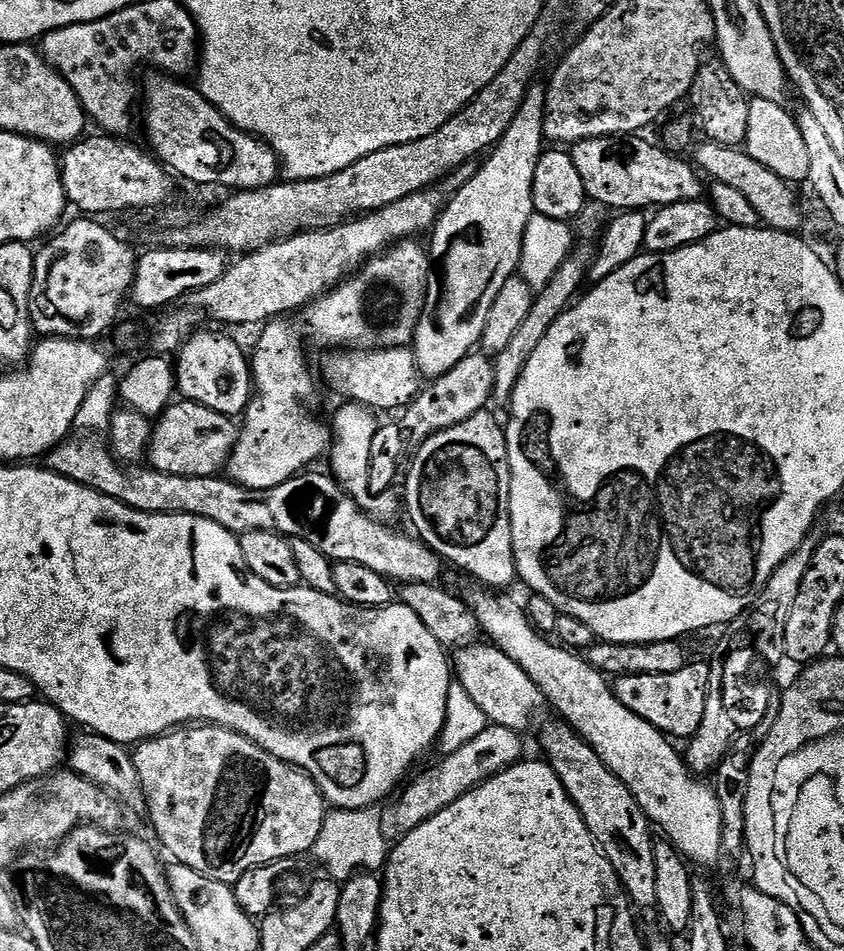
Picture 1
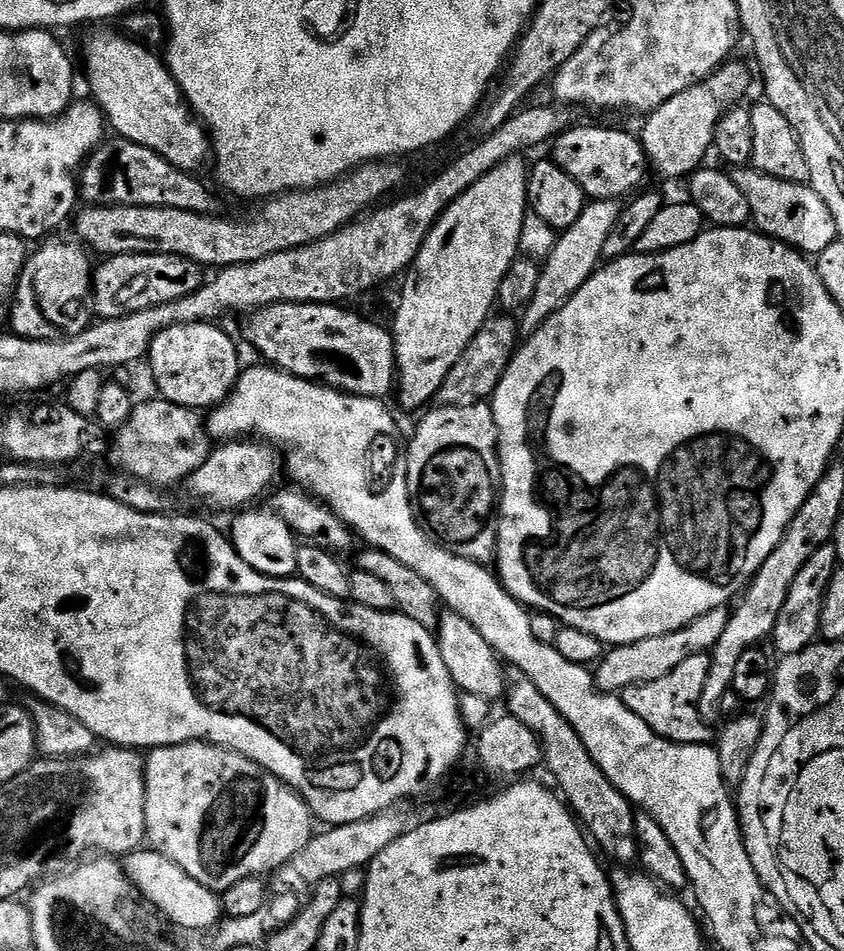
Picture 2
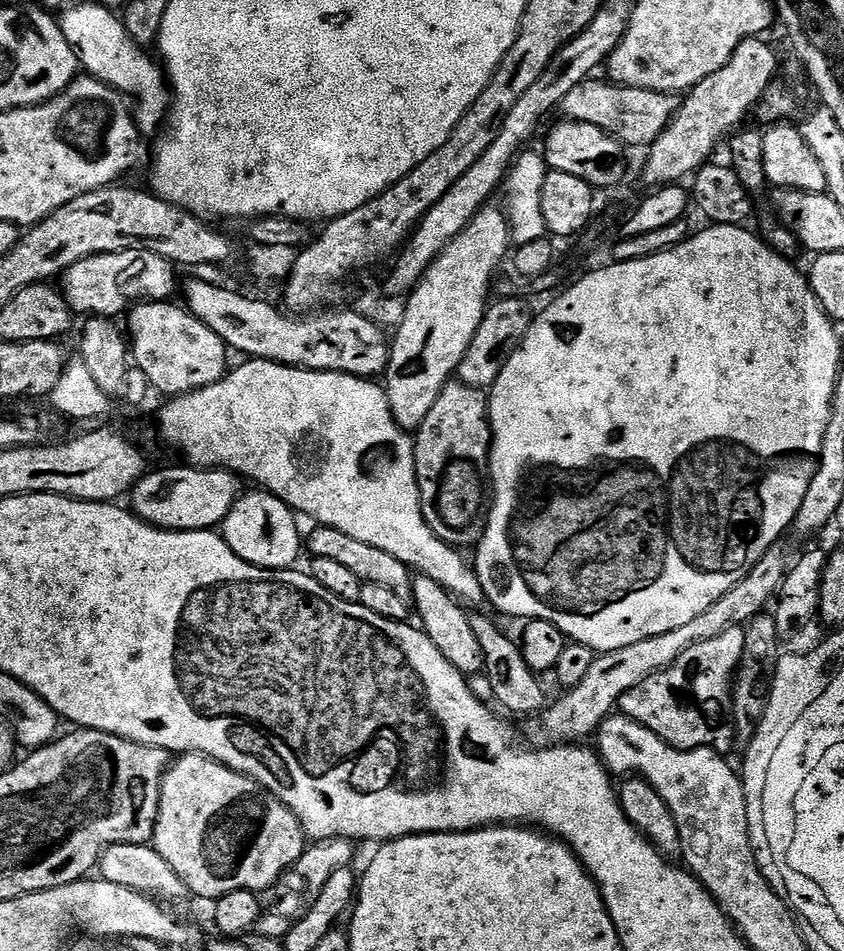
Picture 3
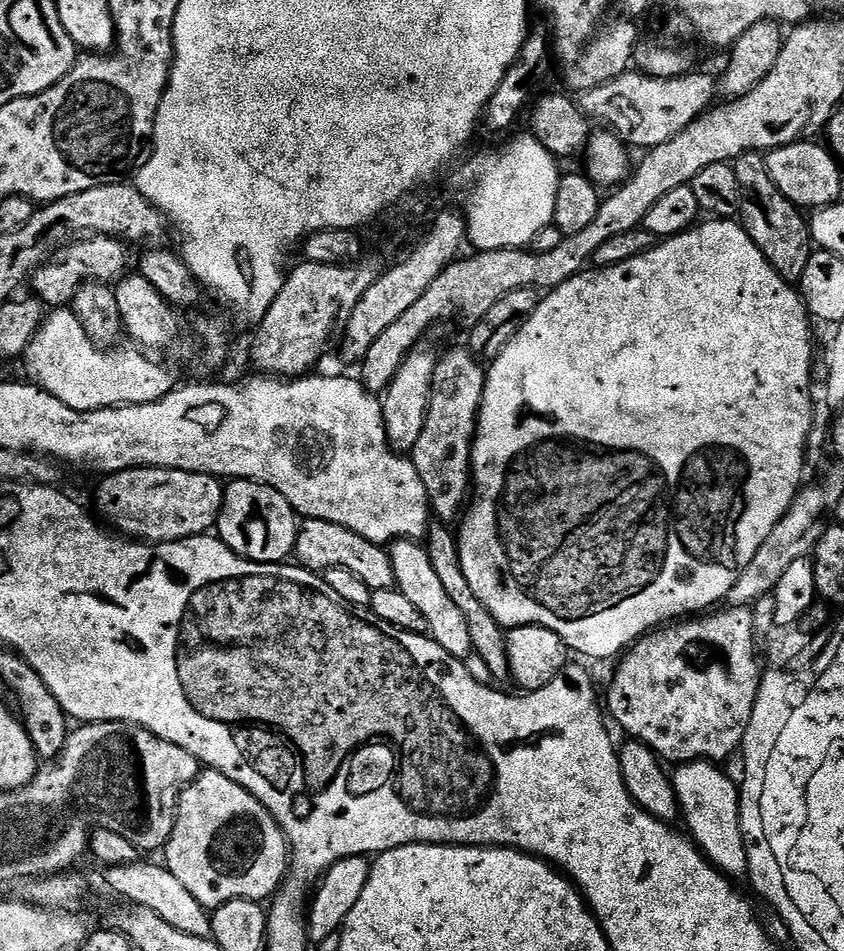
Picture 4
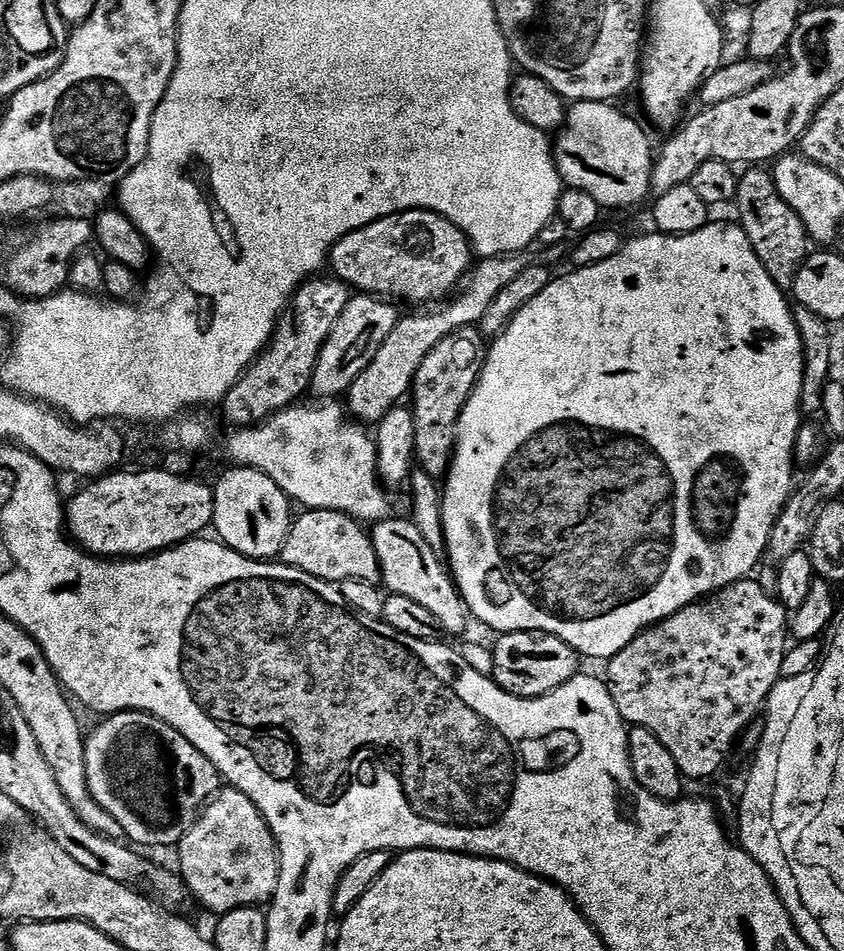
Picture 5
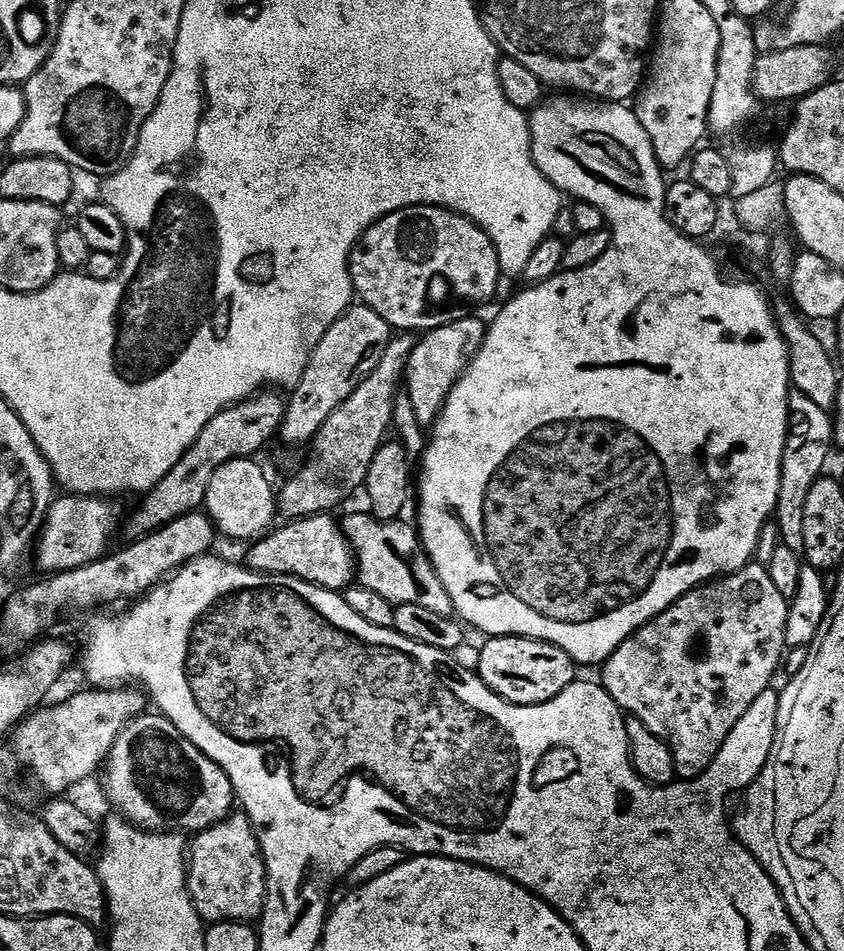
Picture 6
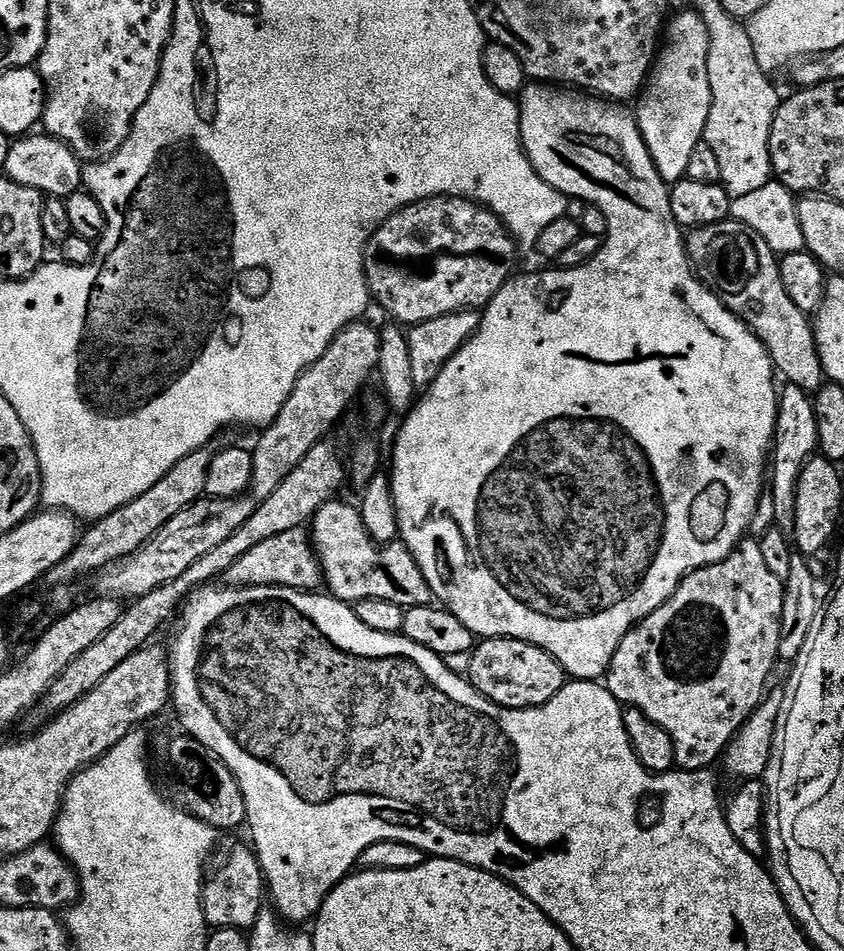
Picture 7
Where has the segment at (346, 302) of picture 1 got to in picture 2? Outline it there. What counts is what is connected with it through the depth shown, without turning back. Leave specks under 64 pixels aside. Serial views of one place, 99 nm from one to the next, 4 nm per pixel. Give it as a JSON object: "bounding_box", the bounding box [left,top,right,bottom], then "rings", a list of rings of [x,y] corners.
{"bounding_box":[186,438,278,508],"rings":[[[240,438],[235,442],[224,442],[213,447],[212,453],[208,455],[208,460],[194,470],[194,474],[188,477],[186,488],[189,488],[200,500],[205,500],[212,508],[236,508],[248,506],[251,500],[256,500],[272,484],[272,479],[276,476],[276,464],[278,468],[278,452],[273,445],[267,442],[257,442],[252,438]]]}

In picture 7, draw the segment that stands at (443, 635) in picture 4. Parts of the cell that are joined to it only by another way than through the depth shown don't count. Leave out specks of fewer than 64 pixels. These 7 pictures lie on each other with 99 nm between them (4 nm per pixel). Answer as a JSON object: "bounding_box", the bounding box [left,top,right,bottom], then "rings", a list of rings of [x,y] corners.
{"bounding_box":[310,498,432,610],"rings":[[[337,498],[326,502],[310,522],[310,539],[324,572],[327,591],[345,602],[382,598],[406,610],[432,604],[430,586],[407,546],[403,542],[383,546],[374,543],[362,522],[359,507],[342,501]]]}

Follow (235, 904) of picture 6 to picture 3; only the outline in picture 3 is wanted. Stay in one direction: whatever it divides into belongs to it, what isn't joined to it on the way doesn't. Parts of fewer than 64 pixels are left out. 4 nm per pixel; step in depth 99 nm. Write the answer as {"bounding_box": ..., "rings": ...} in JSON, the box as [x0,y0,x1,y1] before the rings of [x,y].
{"bounding_box":[151,752,306,902],"rings":[[[185,752],[169,763],[151,843],[156,852],[170,862],[174,874],[182,878],[189,893],[209,902],[238,890],[264,894],[267,888],[279,882],[287,868],[289,871],[299,862],[306,849],[306,837],[298,818],[281,800],[270,795],[254,778],[227,768],[209,756],[201,756],[199,752]]]}

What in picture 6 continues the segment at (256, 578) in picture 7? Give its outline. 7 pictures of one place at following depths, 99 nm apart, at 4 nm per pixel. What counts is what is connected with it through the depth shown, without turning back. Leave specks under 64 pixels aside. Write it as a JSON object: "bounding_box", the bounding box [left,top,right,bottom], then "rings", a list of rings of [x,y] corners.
{"bounding_box":[247,514,354,593],"rings":[[[321,514],[281,523],[281,528],[275,527],[249,547],[253,548],[248,552],[247,567],[267,576],[293,576],[319,588],[343,593],[354,580],[354,557],[343,527],[334,517]]]}

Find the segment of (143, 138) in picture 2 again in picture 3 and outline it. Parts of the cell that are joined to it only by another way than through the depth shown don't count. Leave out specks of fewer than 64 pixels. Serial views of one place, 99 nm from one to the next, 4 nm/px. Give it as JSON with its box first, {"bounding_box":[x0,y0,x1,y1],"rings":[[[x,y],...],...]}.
{"bounding_box":[58,4,170,137],"rings":[[[100,4],[65,7],[58,16],[62,34],[66,42],[70,42],[70,50],[74,50],[79,67],[87,75],[101,80],[108,88],[125,97],[137,96],[136,104],[134,100],[136,129],[141,137],[155,137],[165,127],[170,116],[170,84],[165,69],[159,63],[156,65],[144,53],[147,51],[132,39],[123,19],[113,9]]]}

